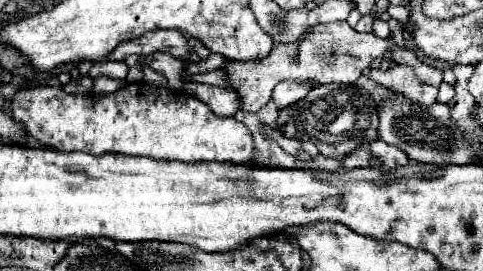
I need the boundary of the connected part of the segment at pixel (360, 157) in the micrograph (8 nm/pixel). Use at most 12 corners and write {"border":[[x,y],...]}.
{"border":[[368,143],[344,155],[344,169],[378,169],[380,159],[372,155]]}

